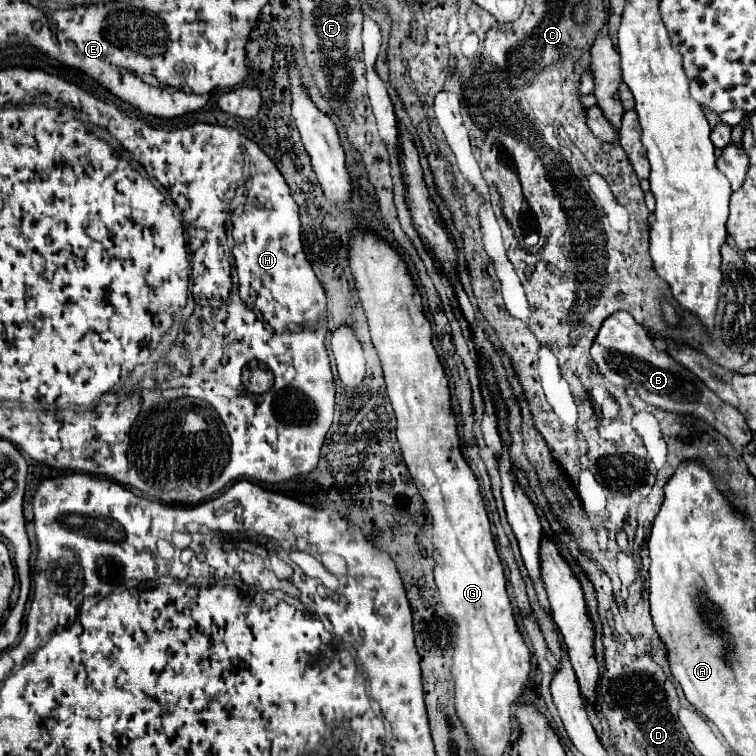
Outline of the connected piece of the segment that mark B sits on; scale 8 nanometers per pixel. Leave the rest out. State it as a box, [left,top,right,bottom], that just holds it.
[590,311,754,449]

